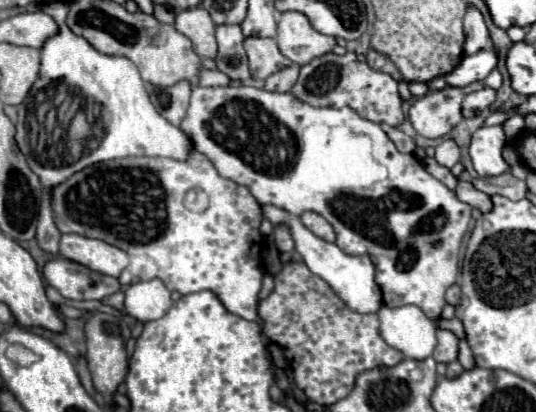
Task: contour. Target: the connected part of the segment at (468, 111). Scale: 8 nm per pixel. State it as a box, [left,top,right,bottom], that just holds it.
[462,87,496,117]

